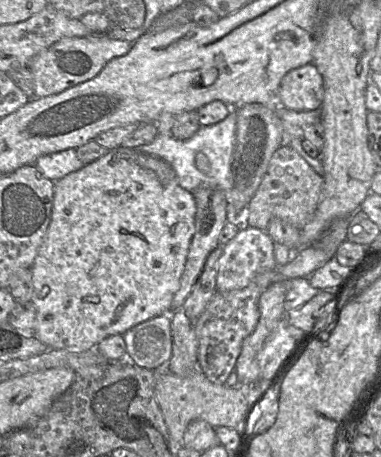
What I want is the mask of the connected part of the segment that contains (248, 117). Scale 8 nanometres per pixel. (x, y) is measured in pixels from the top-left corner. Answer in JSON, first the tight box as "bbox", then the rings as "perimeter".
{"bbox":[225,104,283,219],"perimeter":[[[245,104],[236,107],[236,115],[236,139],[231,162],[233,187],[225,194],[229,205],[229,219],[243,217],[272,155],[283,144],[283,125],[275,110],[258,104]]]}

